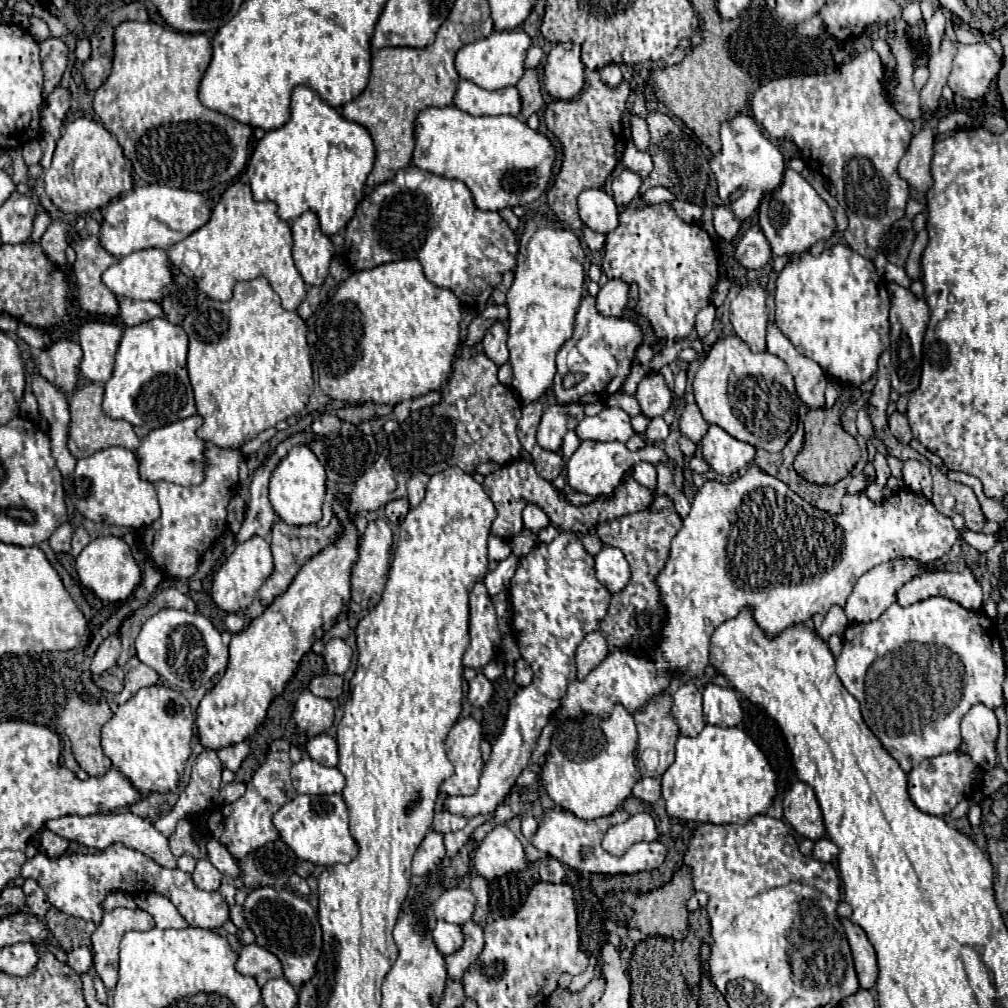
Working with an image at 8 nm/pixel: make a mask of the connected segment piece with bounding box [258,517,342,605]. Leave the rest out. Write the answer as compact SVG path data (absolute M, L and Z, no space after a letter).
M332 517L330 525L326 525L326 527L316 527L316 525L290 527L284 521L276 521L272 525L272 539L270 539L272 555L274 555L274 573L266 579L266 583L258 591L262 605L270 605L278 595L282 595L288 589L288 585L292 583L292 579L296 577L296 573L300 571L300 567L308 559L316 557L322 549L326 549L328 545L336 543L340 539L340 535L342 535L342 525L340 525L338 517Z

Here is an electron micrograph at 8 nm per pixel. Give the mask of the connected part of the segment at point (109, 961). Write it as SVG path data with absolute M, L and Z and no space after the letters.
M114 909L104 913L102 923L92 933L92 959L98 977L106 989L114 989L118 981L118 947L128 931L148 931L154 919L142 909Z

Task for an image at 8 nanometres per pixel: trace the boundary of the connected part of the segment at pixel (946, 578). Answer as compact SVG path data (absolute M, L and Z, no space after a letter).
M966 569L966 575L950 571L926 571L916 575L902 589L898 589L896 603L908 607L934 595L948 597L962 607L968 607L970 611L978 611L982 605L982 589L970 569Z

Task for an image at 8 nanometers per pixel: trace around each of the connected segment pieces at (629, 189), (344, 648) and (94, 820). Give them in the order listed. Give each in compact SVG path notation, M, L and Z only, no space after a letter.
M628 169L620 171L620 173L612 179L614 201L616 201L618 205L628 205L628 203L638 195L640 183L642 183L642 179L640 179L636 173L632 173L632 171L628 171Z
M330 639L326 643L326 651L322 657L324 657L328 673L344 675L352 661L352 649L342 639Z
M130 811L120 813L120 815L118 813L96 813L96 815L86 815L86 817L82 817L82 815L64 815L64 817L48 821L46 827L50 831L54 831L56 835L60 835L64 839L70 839L70 841L78 841L78 843L82 843L86 847L104 849L104 847L108 847L112 843L122 843L128 849L144 853L146 857L156 861L160 867L176 869L176 857L170 851L168 837L164 837L160 831L156 831L150 821L138 817L138 815L130 813Z

